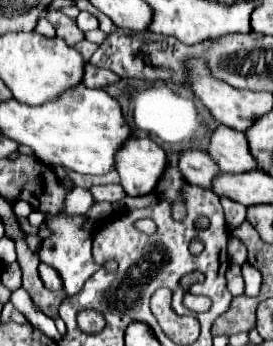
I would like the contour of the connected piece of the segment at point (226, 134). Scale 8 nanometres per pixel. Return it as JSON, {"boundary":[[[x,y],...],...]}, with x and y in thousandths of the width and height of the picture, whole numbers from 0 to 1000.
{"boundary":[[[817,358],[773,387],[758,445],[795,468],[802,491],[824,497],[912,497],[941,486],[941,468],[927,468],[927,451],[912,445],[897,387]]]}

